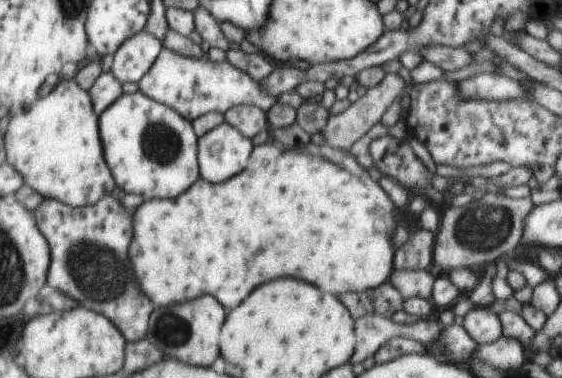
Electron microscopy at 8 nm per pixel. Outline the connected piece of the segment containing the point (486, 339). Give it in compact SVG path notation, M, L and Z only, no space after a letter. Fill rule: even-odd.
M474 307L463 316L462 326L466 334L474 339L478 345L490 344L500 336L500 322L496 314L485 308Z

